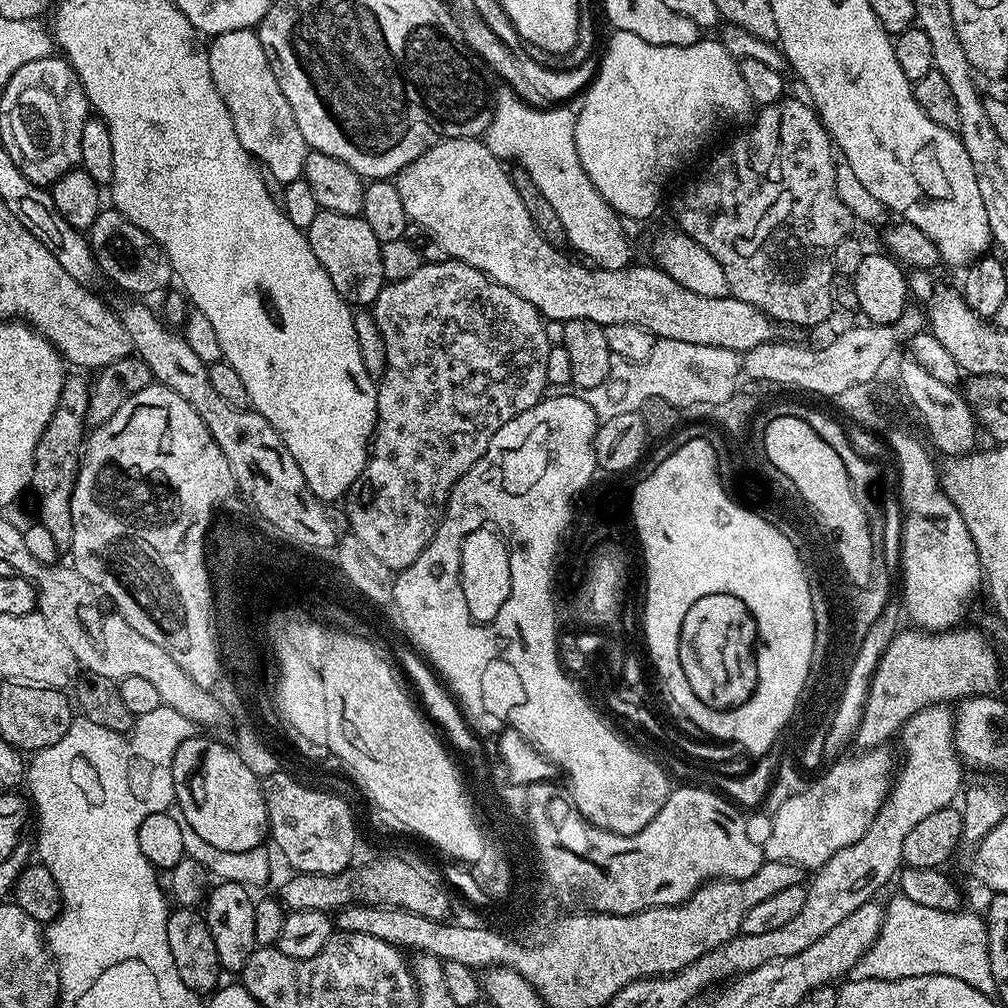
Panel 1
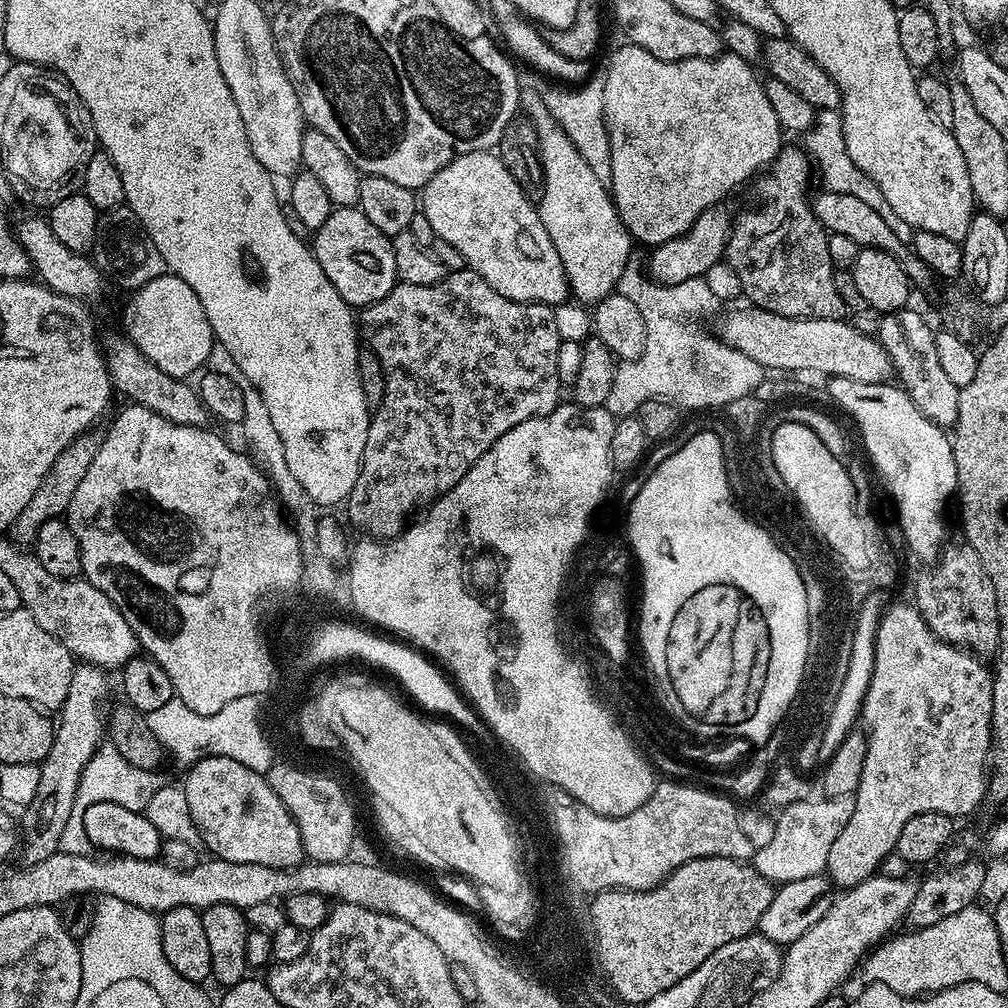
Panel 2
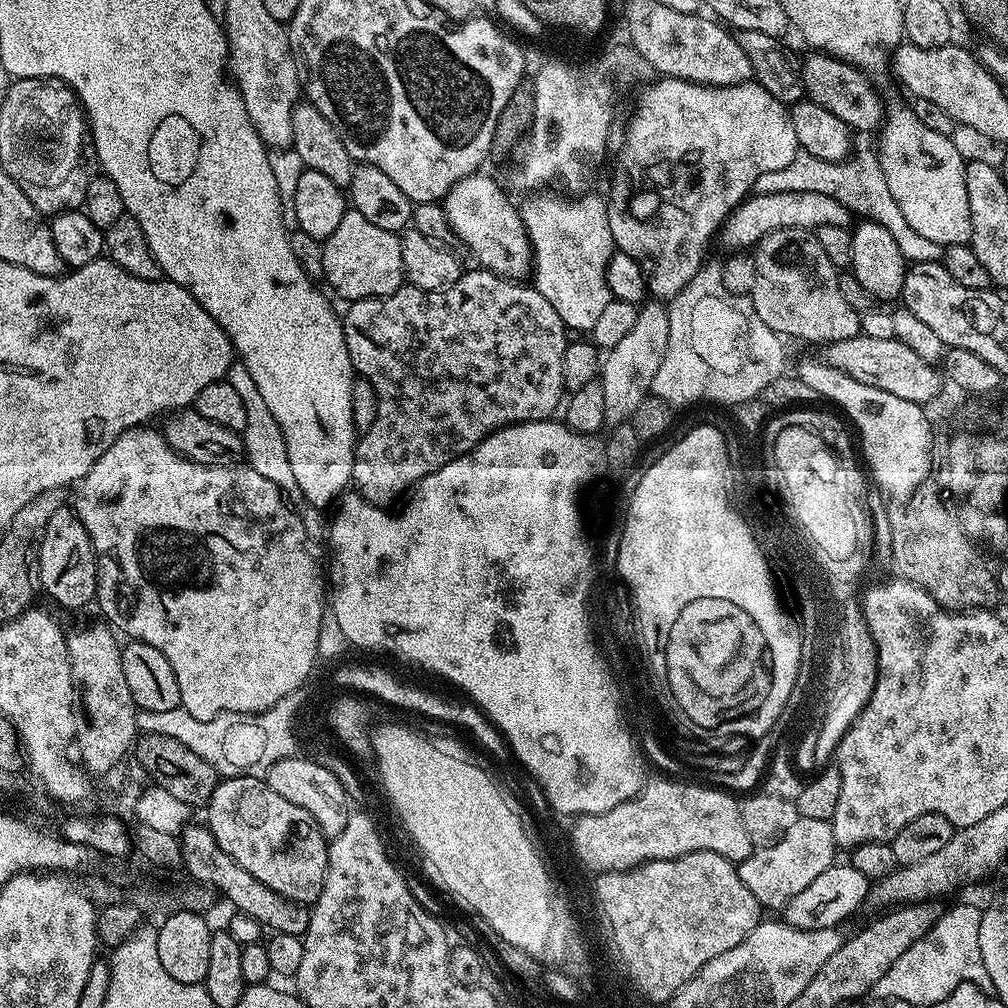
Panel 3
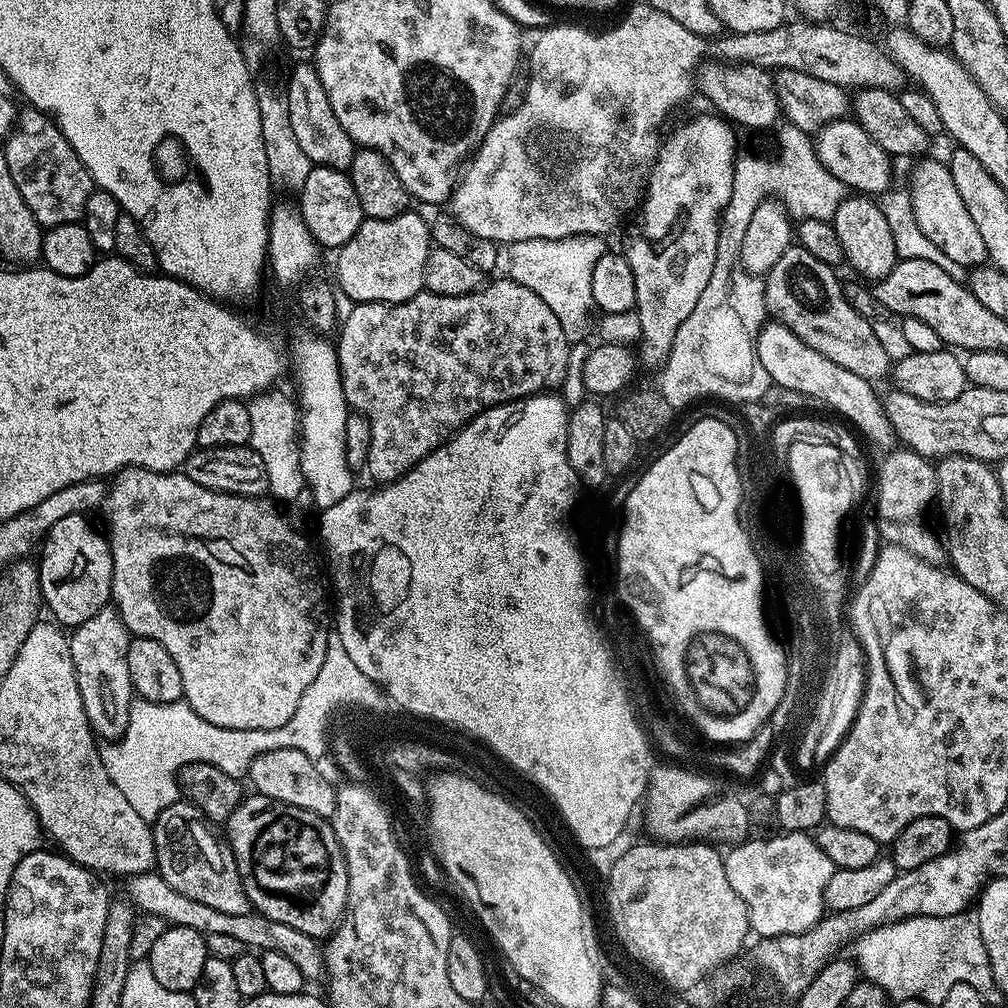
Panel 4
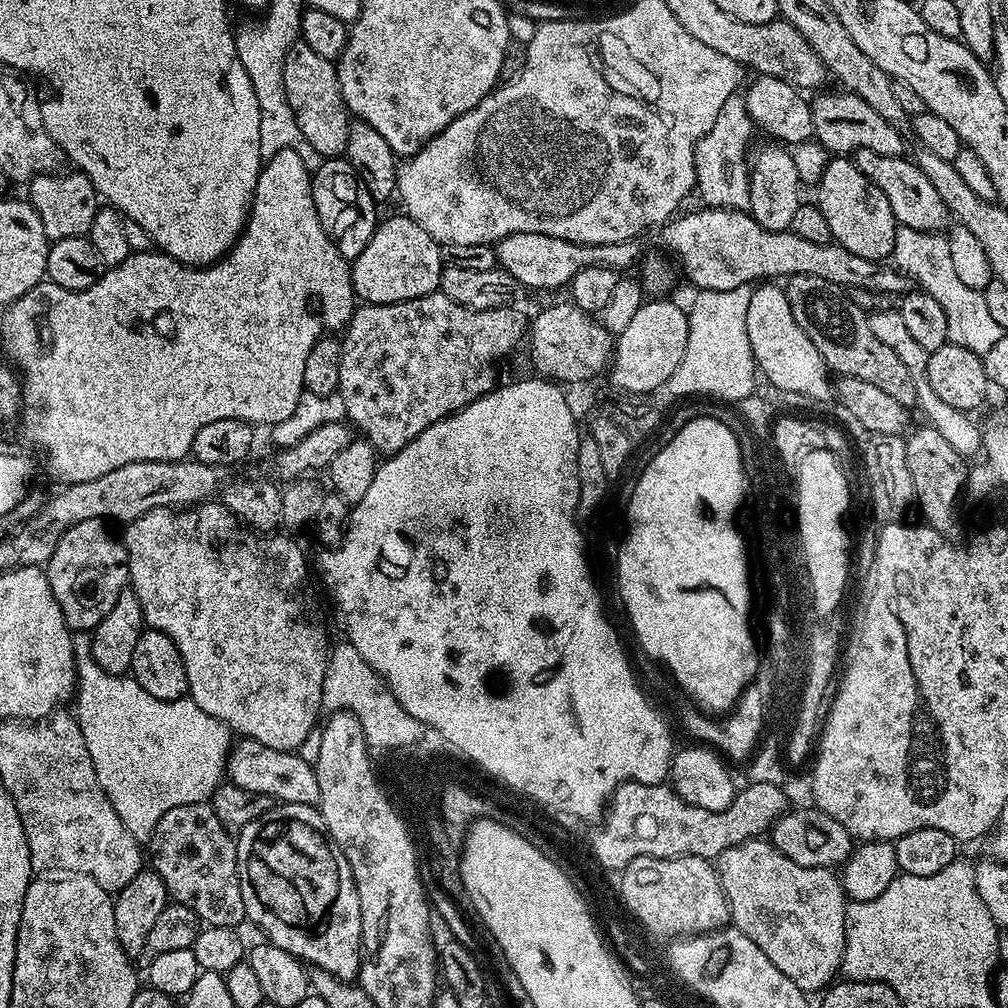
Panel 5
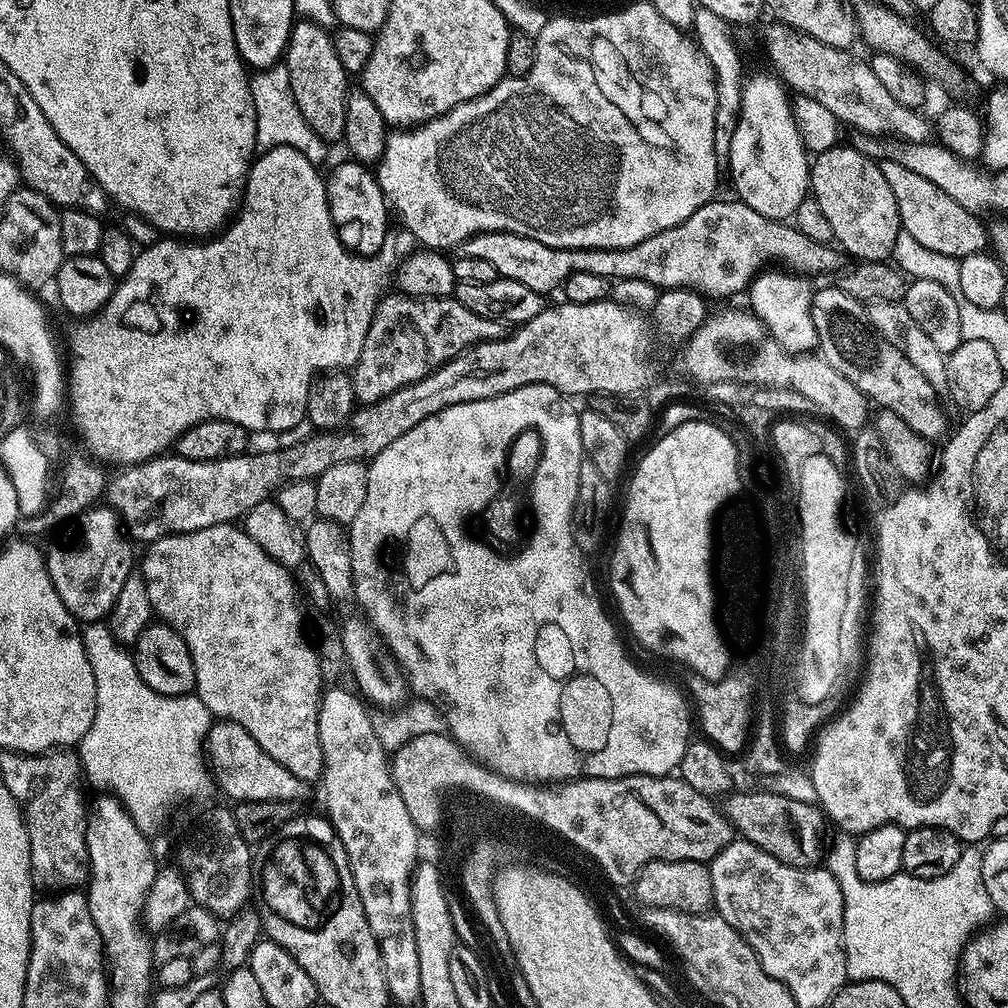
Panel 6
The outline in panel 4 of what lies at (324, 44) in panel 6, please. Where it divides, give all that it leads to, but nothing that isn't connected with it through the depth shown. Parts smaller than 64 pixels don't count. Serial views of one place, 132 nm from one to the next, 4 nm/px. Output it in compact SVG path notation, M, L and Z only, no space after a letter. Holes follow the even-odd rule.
M315 63L294 65L288 76L288 89L283 89L282 95L288 101L290 126L298 137L298 146L302 146L306 158L310 158L313 165L322 168L348 169L358 146L352 141L350 134L342 130L342 122L338 122L338 117L334 115L330 98L326 98L326 86L322 86L322 78L318 78Z

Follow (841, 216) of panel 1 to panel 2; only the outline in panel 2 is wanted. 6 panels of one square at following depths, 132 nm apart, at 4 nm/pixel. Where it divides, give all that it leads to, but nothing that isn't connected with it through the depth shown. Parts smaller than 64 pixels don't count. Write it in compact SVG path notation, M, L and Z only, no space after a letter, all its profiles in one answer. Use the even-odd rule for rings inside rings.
M781 147L767 171L755 181L756 188L760 191L760 208L744 212L741 216L739 213L735 217L732 232L728 235L726 263L732 267L734 274L738 274L741 293L745 297L748 295L755 307L790 318L838 320L845 315L846 309L842 298L838 298L834 290L834 269L828 249L830 234L822 222L818 222L810 203L808 179L812 174L814 176L814 168L808 152L800 148Z

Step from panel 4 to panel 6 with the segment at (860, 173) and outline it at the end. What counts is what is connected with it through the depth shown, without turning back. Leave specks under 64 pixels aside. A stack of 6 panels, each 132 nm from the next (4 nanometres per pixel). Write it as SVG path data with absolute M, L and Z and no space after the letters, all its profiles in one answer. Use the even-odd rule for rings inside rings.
M885 158L879 161L882 174L886 174L886 182L890 182L890 190L894 190L894 198L898 202L900 226L903 231L922 242L929 250L938 254L946 254L963 258L972 256L975 252L985 251L989 247L989 233L985 225L980 225L981 217L974 212L968 212L950 194L938 190L934 182L926 182L922 174L914 174L914 170L906 170L899 159Z

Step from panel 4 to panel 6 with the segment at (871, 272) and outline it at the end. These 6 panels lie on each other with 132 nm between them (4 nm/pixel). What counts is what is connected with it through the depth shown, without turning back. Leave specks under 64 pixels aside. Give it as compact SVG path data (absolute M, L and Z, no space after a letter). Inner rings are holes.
M837 146L815 153L810 164L810 195L816 199L818 206L822 206L826 219L830 221L832 239L845 253L848 251L857 261L887 261L894 250L894 242L898 242L898 234L902 231L894 190L890 190L890 182L886 182L886 174L882 174L877 161L862 154L855 146L844 147Z

